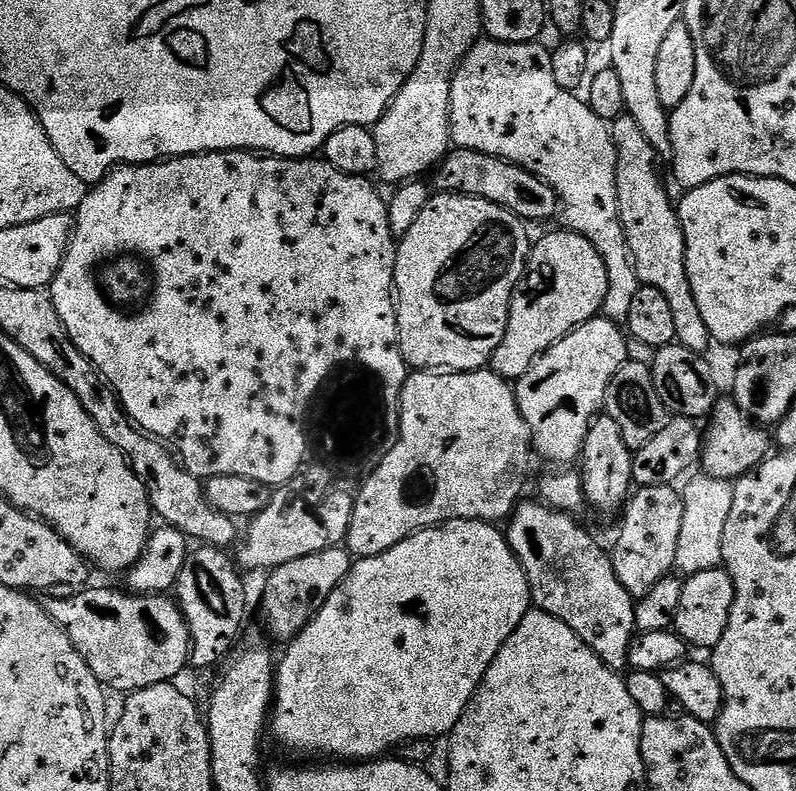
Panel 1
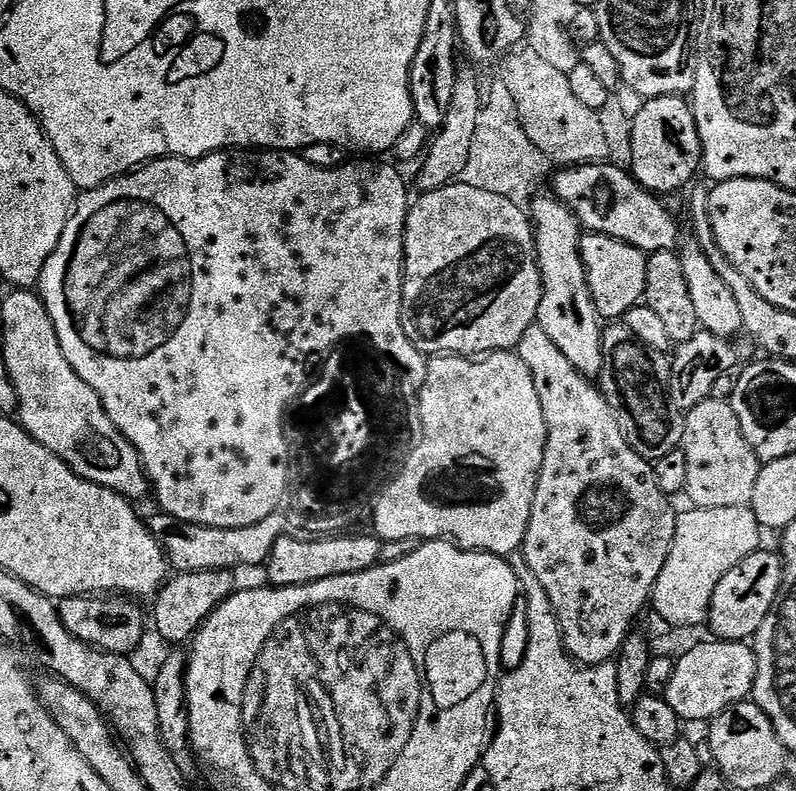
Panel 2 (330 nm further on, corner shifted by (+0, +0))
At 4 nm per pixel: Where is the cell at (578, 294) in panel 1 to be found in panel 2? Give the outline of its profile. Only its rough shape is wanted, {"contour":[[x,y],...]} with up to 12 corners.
{"contour":[[581,235],[590,294],[605,321],[643,301],[648,256]]}

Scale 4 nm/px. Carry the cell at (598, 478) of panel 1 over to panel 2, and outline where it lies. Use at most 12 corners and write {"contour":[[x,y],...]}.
{"contour":[[555,195],[530,219],[536,324],[587,380],[602,370],[602,317],[582,229]]}

